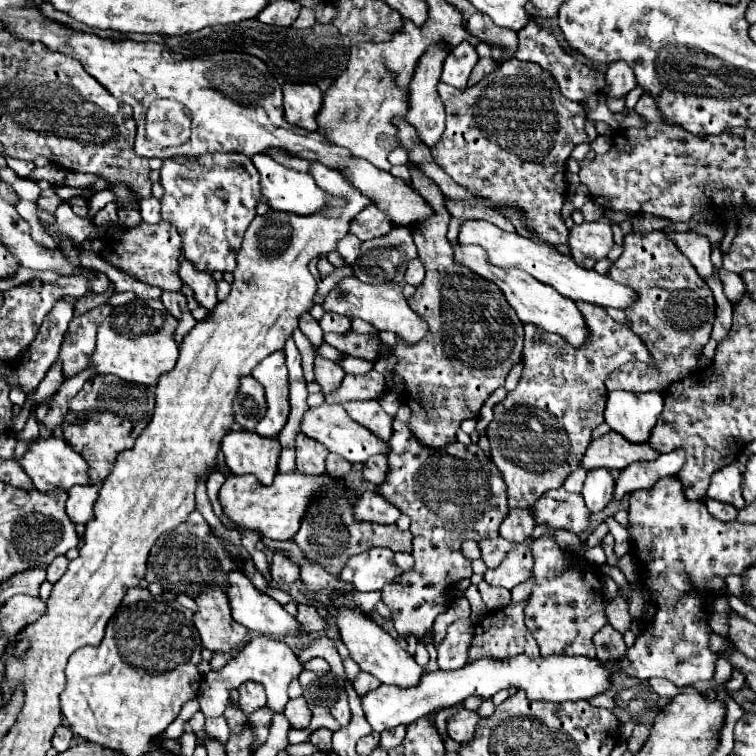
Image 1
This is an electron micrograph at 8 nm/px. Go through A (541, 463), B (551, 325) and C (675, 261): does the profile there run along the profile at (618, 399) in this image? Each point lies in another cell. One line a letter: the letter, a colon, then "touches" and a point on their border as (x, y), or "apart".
A: touches (604, 407)
B: apart
C: touches (635, 391)

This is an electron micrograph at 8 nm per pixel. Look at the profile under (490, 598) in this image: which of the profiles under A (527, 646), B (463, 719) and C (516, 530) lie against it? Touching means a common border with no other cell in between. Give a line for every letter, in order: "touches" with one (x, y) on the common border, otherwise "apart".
A: touches (500, 608)
B: apart
C: apart

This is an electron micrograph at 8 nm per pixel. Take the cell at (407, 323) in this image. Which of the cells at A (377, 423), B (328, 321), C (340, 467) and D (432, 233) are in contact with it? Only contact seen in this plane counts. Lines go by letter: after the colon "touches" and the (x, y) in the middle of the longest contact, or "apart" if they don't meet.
A: apart
B: touches (339, 314)
C: apart
D: touches (420, 316)

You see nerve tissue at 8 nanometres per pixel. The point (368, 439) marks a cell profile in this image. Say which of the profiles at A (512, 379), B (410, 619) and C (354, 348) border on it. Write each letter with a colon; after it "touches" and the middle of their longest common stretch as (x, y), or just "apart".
A: apart
B: touches (390, 448)
C: apart

